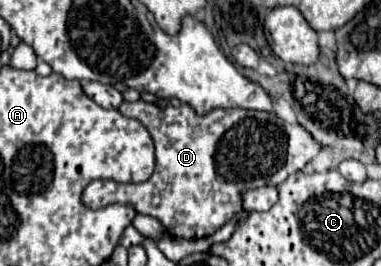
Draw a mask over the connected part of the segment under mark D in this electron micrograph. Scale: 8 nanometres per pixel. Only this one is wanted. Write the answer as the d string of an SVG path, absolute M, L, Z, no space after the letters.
M142 100L122 102L118 110L148 128L156 146L154 174L142 184L116 184L116 190L112 180L94 180L84 188L82 202L92 210L108 204L130 204L140 214L158 218L174 238L212 236L242 210L244 190L278 186L324 150L304 126L286 124L272 112L214 108L200 116L190 104L160 108Z

